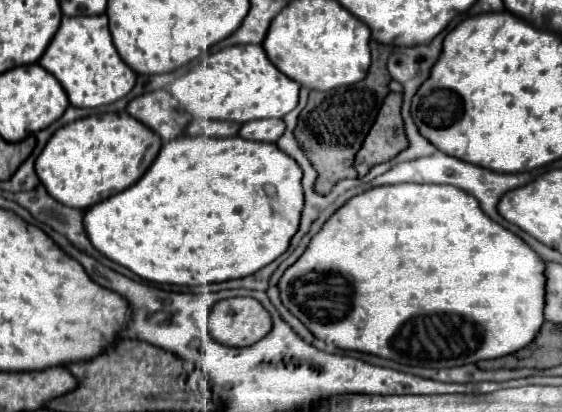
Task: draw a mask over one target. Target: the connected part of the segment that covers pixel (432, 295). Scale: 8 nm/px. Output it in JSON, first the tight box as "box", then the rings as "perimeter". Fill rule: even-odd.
{"box":[278,184,546,368],"perimeter":[[[394,184],[366,190],[338,208],[330,220],[322,226],[322,230],[310,240],[306,252],[298,258],[292,268],[284,272],[278,282],[280,298],[284,306],[302,322],[306,328],[320,340],[330,346],[342,350],[358,350],[366,354],[376,354],[400,364],[424,366],[424,368],[454,368],[464,364],[474,364],[480,360],[502,358],[520,348],[528,346],[540,326],[544,324],[544,306],[546,306],[546,276],[544,276],[544,260],[514,232],[506,230],[492,218],[488,218],[474,196],[466,194],[448,184]]]}

